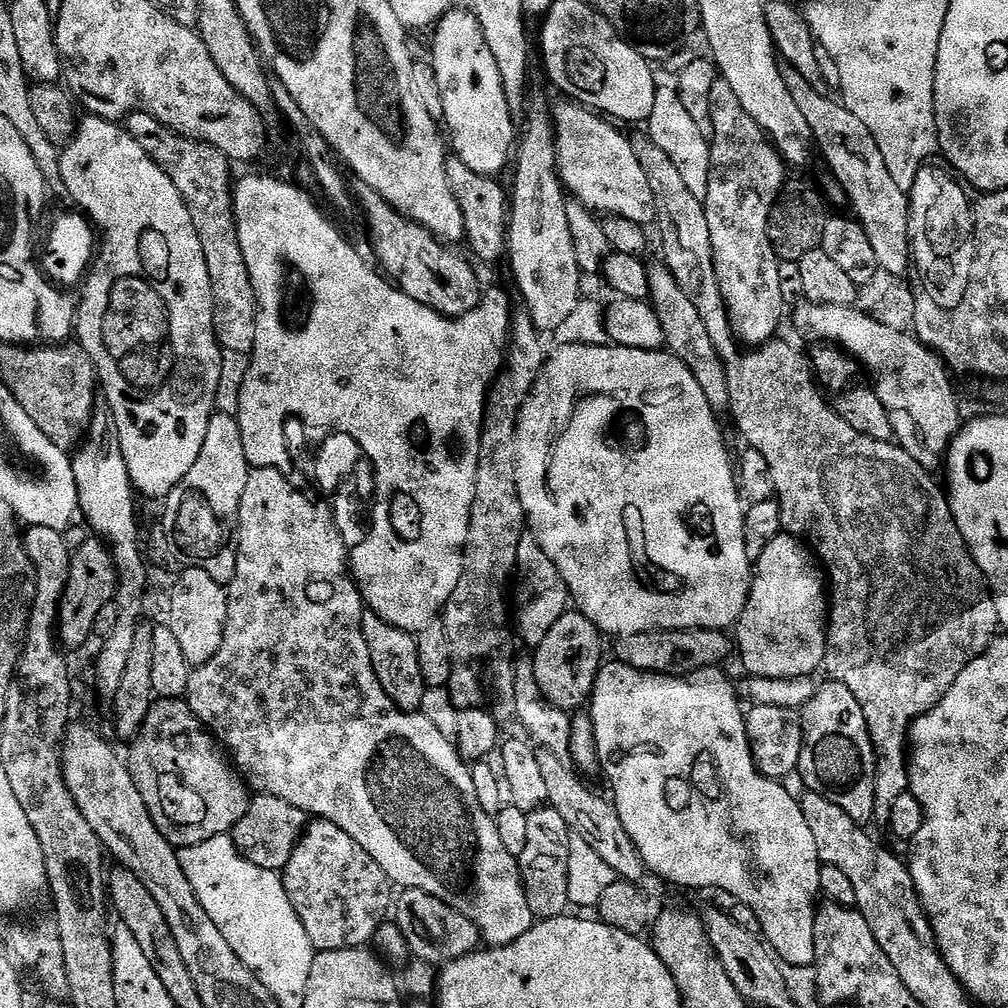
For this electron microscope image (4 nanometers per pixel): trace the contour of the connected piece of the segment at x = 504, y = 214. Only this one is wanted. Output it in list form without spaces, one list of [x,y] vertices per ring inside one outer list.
[[[455,158],[449,159],[446,174],[450,178],[450,188],[454,190],[454,196],[458,198],[458,206],[462,210],[464,240],[472,246],[473,254],[484,264],[496,264],[499,260],[503,261],[508,250],[508,217],[510,215],[510,196],[505,185],[503,188],[497,177],[478,174],[474,170],[470,170],[470,166],[466,166],[466,162]]]

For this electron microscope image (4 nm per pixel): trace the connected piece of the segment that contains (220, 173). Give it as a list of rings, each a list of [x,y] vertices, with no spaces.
[[[133,112],[127,117],[126,127],[130,138],[134,138],[134,142],[138,142],[138,146],[142,146],[168,175],[170,182],[174,182],[178,194],[182,194],[182,202],[186,202],[186,210],[190,210],[210,270],[212,321],[217,342],[224,352],[251,353],[256,347],[256,291],[250,282],[246,258],[242,258],[236,215],[232,213],[233,165],[214,146],[179,136],[150,114]]]

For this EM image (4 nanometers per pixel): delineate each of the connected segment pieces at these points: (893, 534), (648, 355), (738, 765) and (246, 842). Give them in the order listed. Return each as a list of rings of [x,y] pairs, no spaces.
[[[640,134],[640,137],[635,137],[632,140],[632,149],[638,154],[638,162],[642,162],[642,170],[646,170],[646,178],[650,182],[650,190],[654,194],[656,199],[656,218],[654,221],[655,227],[660,227],[660,244],[664,247],[664,257],[662,257],[663,263],[666,264],[673,272],[674,278],[677,279],[678,285],[682,288],[686,297],[694,302],[695,309],[698,310],[699,317],[702,318],[703,325],[706,326],[707,333],[710,334],[711,341],[714,342],[714,347],[720,355],[720,359],[725,364],[726,378],[729,380],[729,394],[730,394],[730,419],[736,423],[736,428],[738,431],[744,435],[744,444],[749,448],[756,448],[758,454],[762,454],[762,458],[766,458],[766,463],[770,466],[770,478],[774,478],[774,490],[776,491],[775,499],[780,502],[780,526],[781,529],[787,535],[796,537],[797,540],[803,542],[815,555],[818,557],[819,563],[822,565],[823,571],[826,573],[827,579],[830,581],[830,619],[826,624],[826,635],[828,638],[828,645],[824,648],[824,663],[822,665],[823,671],[828,671],[833,681],[842,686],[846,686],[846,690],[850,690],[850,694],[854,694],[854,698],[858,698],[858,706],[862,706],[862,714],[866,718],[866,726],[870,730],[870,738],[872,739],[872,744],[876,747],[876,781],[874,782],[874,802],[876,803],[876,815],[874,817],[875,823],[880,826],[887,825],[888,819],[890,818],[890,806],[894,806],[894,801],[901,796],[904,792],[908,791],[908,758],[909,753],[906,749],[910,744],[910,733],[912,731],[912,721],[916,720],[922,714],[926,714],[930,710],[934,710],[934,706],[938,706],[938,702],[942,702],[942,698],[946,694],[946,690],[950,690],[950,686],[954,686],[954,678],[958,678],[958,674],[962,674],[962,670],[966,670],[966,666],[970,666],[970,662],[974,662],[974,658],[978,658],[984,653],[985,650],[992,645],[992,641],[996,639],[998,635],[998,629],[1000,628],[1000,619],[998,618],[998,610],[996,609],[996,604],[992,600],[992,594],[988,591],[988,584],[984,581],[984,576],[980,572],[980,567],[976,564],[976,559],[970,554],[970,550],[966,546],[966,542],[962,538],[962,534],[958,530],[956,525],[956,519],[952,513],[951,506],[948,505],[948,498],[943,487],[940,488],[935,484],[932,479],[934,479],[933,473],[926,471],[922,466],[918,466],[918,462],[914,462],[914,458],[910,458],[910,454],[906,454],[906,450],[902,450],[900,445],[895,442],[889,442],[887,440],[875,440],[870,438],[866,434],[862,434],[858,430],[854,430],[854,426],[850,426],[850,422],[846,422],[840,413],[836,411],[835,407],[831,403],[827,404],[824,401],[825,393],[821,391],[818,387],[817,381],[814,379],[814,373],[812,371],[812,362],[807,355],[803,356],[798,349],[792,344],[787,344],[786,341],[780,340],[781,338],[773,338],[768,341],[767,344],[762,344],[759,346],[744,347],[741,341],[738,339],[736,331],[732,329],[732,323],[728,317],[728,311],[724,305],[724,299],[720,293],[720,287],[718,286],[718,274],[714,270],[714,254],[712,253],[712,247],[710,246],[710,222],[706,222],[706,210],[704,209],[704,201],[694,198],[694,193],[686,187],[686,181],[682,178],[681,172],[674,167],[674,162],[670,162],[670,158],[666,158],[666,154],[662,154],[662,150],[658,150],[658,146],[654,141],[648,139],[647,135]]]
[[[566,344],[555,349],[557,352],[547,357],[543,372],[540,373],[540,381],[534,386],[534,390],[528,395],[528,401],[522,406],[521,416],[518,418],[518,430],[516,431],[516,485],[520,501],[524,507],[524,518],[527,527],[538,538],[542,550],[550,554],[550,562],[558,566],[558,574],[568,587],[568,594],[571,603],[578,611],[594,626],[600,629],[601,633],[612,635],[612,638],[629,636],[630,634],[642,634],[643,632],[669,632],[670,630],[682,630],[683,628],[714,628],[717,630],[728,630],[739,621],[742,610],[748,601],[748,595],[752,589],[752,574],[754,571],[753,561],[748,558],[748,547],[744,537],[744,510],[745,501],[740,495],[738,487],[738,476],[734,471],[734,460],[728,457],[728,448],[724,445],[724,436],[720,433],[721,422],[718,416],[712,412],[710,403],[706,400],[706,395],[702,394],[702,389],[698,386],[697,379],[687,369],[687,366],[673,356],[668,350],[659,352],[643,352],[633,348],[621,348],[619,346],[605,346],[602,344]]]
[[[619,662],[601,663],[600,672],[592,687],[590,715],[594,726],[594,738],[598,746],[600,768],[612,787],[611,799],[614,801],[618,814],[622,818],[622,826],[626,826],[626,834],[638,848],[642,862],[654,877],[661,876],[680,888],[717,888],[725,892],[738,904],[750,906],[761,924],[761,933],[768,948],[779,959],[788,964],[808,967],[816,963],[816,947],[814,946],[814,918],[820,896],[820,855],[818,846],[814,846],[814,834],[810,826],[806,826],[806,818],[800,809],[800,801],[791,796],[781,781],[771,780],[756,768],[752,757],[752,743],[746,734],[746,712],[738,695],[735,683],[728,681],[728,676],[719,667],[704,668],[701,672],[693,672],[691,676],[660,676],[657,672],[640,672],[629,664]]]
[[[256,794],[249,799],[246,814],[242,814],[240,821],[232,827],[230,835],[234,846],[247,860],[254,862],[254,866],[283,873],[309,820],[307,812],[298,810],[298,806],[290,806],[290,802],[282,802],[282,798]]]

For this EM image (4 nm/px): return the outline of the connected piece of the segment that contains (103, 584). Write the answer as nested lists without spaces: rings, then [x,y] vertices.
[[[91,539],[77,548],[75,545],[70,562],[70,574],[60,599],[58,640],[65,649],[80,648],[88,639],[93,639],[96,631],[94,618],[98,618],[98,610],[102,610],[102,606],[111,604],[116,599],[117,574],[116,566],[112,563],[112,553],[103,540]]]

